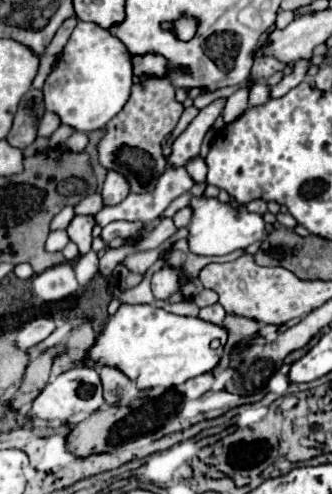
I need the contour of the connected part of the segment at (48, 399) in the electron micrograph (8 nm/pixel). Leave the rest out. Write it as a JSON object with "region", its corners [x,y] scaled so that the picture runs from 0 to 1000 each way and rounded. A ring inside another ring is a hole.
{"region":[[[226,743],[196,755],[184,755],[172,767],[148,771],[142,783],[117,796],[117,804],[99,812],[99,824],[87,832],[93,848],[130,848],[130,852],[208,852],[208,844],[232,836],[280,836],[316,816],[310,791],[304,791],[304,767],[280,743]]]}

